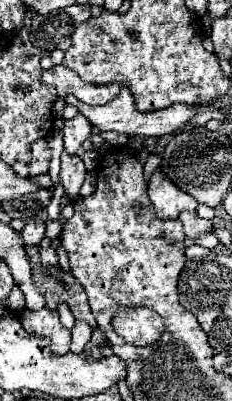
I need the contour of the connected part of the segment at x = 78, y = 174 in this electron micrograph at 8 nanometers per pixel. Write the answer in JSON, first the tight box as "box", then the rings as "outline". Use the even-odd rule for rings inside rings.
{"box":[59,153,85,201],"outline":[[[61,153],[61,173],[59,173],[61,185],[63,185],[63,193],[65,197],[69,197],[71,201],[79,199],[79,189],[85,181],[85,165],[81,161],[81,157],[77,155],[69,155],[69,153]]]}

